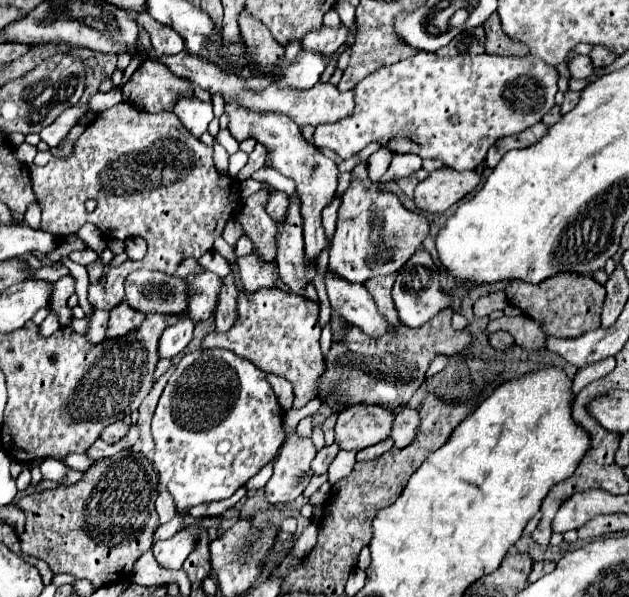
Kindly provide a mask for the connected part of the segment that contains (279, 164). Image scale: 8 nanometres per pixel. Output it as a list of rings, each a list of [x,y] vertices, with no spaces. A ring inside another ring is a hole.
[[[226,104],[226,114],[230,116],[230,132],[242,142],[244,138],[254,138],[264,144],[272,152],[272,168],[276,168],[286,178],[294,180],[296,190],[302,200],[302,218],[304,218],[304,242],[306,242],[306,258],[314,260],[328,244],[326,234],[322,230],[322,210],[332,202],[334,190],[338,186],[338,170],[336,164],[326,158],[318,148],[308,144],[300,132],[300,128],[290,122],[290,118],[280,114],[256,114],[242,106]]]

